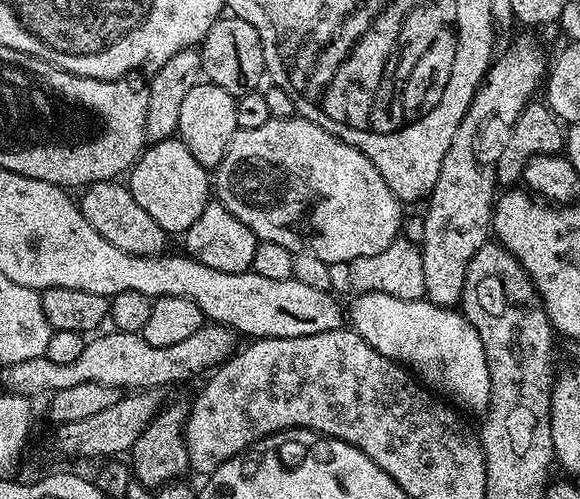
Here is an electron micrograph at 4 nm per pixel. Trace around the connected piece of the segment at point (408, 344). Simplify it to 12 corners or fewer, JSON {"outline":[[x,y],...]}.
{"outline":[[359,292],[348,321],[459,410],[485,414],[484,343],[457,308]]}

